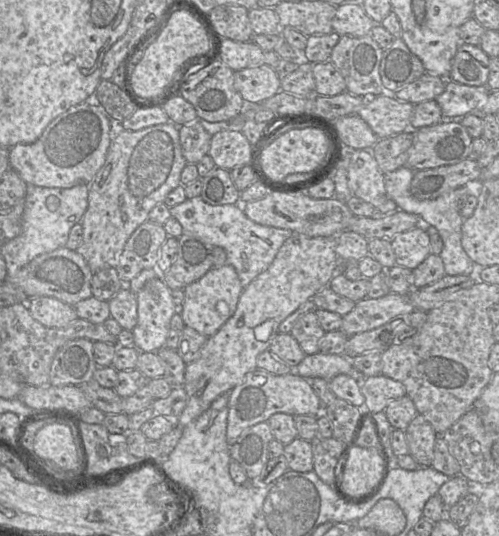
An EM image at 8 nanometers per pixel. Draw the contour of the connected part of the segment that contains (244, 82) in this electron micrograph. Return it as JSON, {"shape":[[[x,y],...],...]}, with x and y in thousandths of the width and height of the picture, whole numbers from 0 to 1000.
{"shape":[[[533,119],[471,132],[469,159],[493,194],[523,192],[563,168],[551,129]]]}

